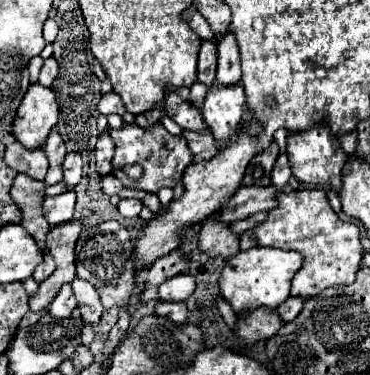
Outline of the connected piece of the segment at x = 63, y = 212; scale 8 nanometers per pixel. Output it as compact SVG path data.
M65 191L57 197L43 199L43 215L49 221L49 227L71 221L73 211L75 211L75 193L73 191Z

